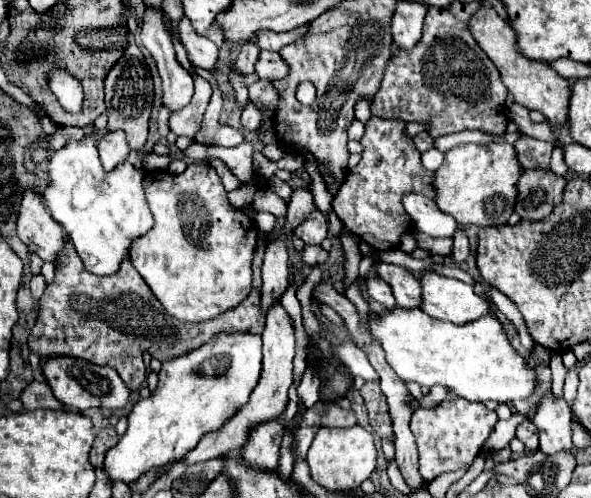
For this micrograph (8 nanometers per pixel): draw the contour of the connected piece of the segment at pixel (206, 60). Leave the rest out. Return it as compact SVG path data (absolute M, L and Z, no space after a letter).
M181 18L179 24L179 38L187 50L187 56L191 60L191 64L195 64L197 68L205 68L205 70L213 70L217 64L217 46L209 40L203 38L201 34L197 34L189 22L189 18Z

